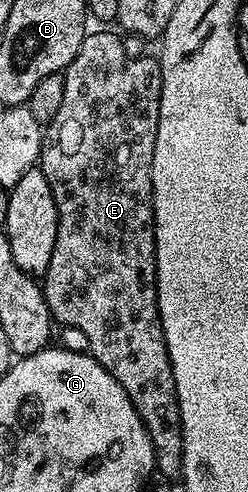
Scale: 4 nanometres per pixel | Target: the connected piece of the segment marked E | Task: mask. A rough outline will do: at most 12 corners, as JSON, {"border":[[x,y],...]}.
{"border":[[86,33],[39,169],[54,323],[181,472],[157,307],[163,66]]}

